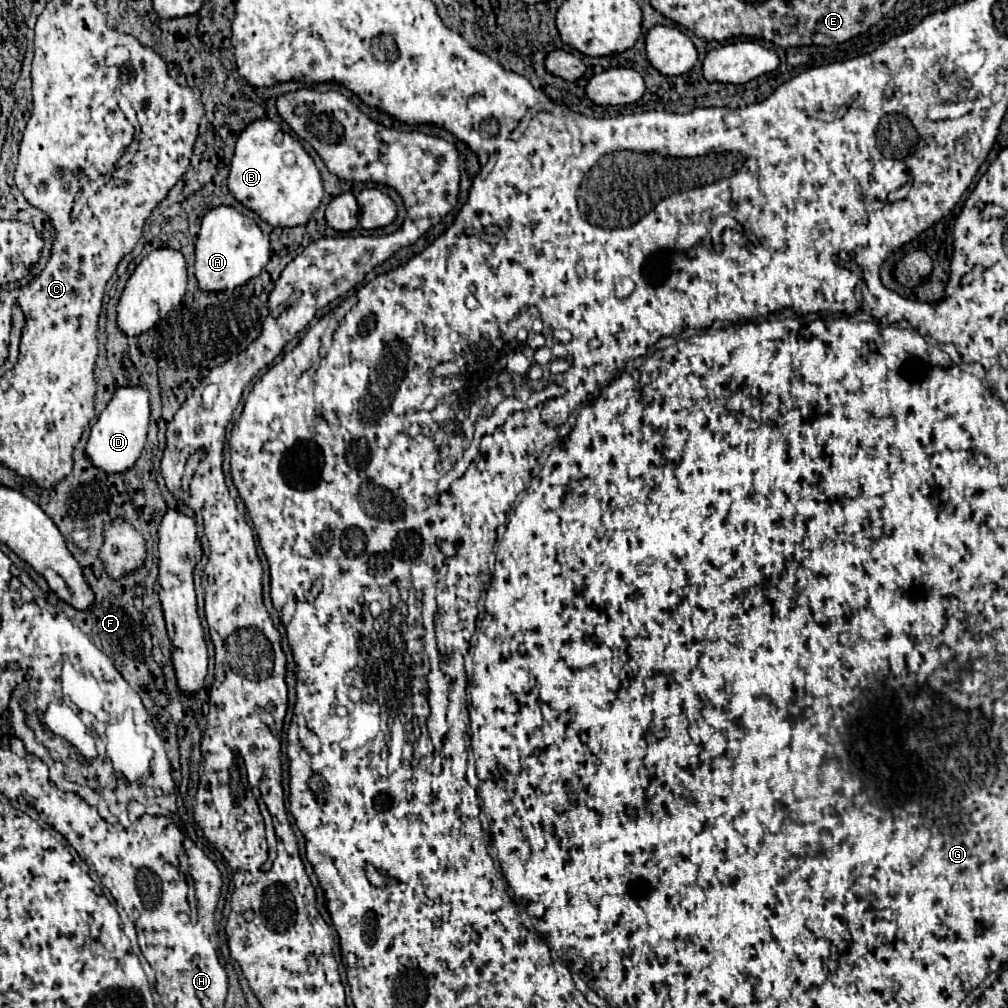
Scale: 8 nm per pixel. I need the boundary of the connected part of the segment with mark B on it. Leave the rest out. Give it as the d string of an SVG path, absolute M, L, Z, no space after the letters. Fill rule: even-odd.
M272 119L252 121L238 137L228 175L230 193L274 227L306 223L320 205L324 189L320 173L304 147Z

